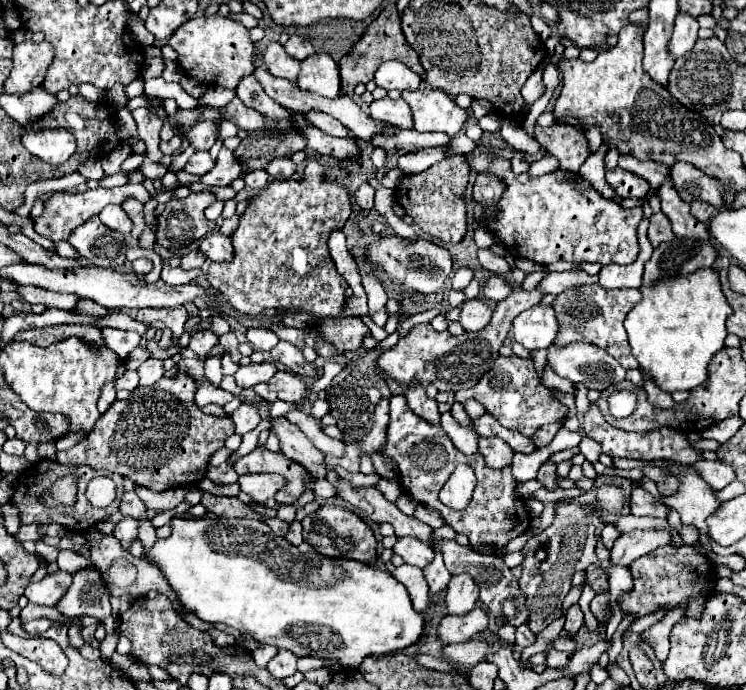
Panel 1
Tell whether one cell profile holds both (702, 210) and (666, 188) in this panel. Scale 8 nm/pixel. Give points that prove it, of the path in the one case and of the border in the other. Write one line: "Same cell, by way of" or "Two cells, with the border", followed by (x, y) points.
Two cells, with the border (690, 204), (691, 213), (693, 214), (693, 217), (696, 217), (699, 221), (702, 221), (703, 223), (707, 224)

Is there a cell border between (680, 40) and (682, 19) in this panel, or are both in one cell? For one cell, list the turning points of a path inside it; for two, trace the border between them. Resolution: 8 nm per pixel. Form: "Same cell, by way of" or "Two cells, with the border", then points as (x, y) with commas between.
Same cell, by way of (682, 30)

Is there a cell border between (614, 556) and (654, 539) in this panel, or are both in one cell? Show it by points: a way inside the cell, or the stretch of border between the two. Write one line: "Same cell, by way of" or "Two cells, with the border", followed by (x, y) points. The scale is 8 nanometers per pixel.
Same cell, by way of (622, 545), (632, 547)

